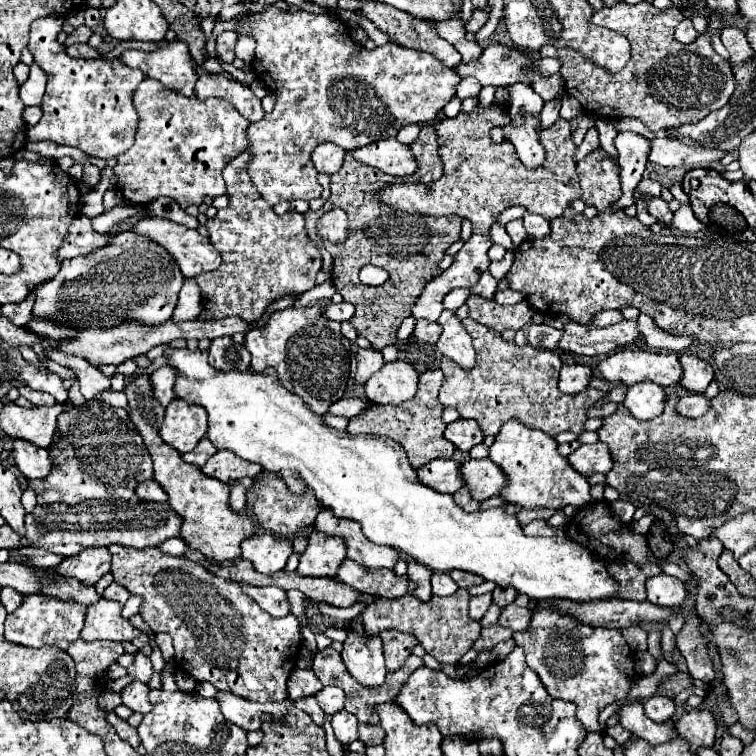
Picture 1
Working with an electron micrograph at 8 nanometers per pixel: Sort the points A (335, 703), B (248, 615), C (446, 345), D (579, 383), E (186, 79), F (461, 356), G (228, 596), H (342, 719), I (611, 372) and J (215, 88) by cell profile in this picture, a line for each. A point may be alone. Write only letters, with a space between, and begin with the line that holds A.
A
B G
C F
D
E
H
I
J

